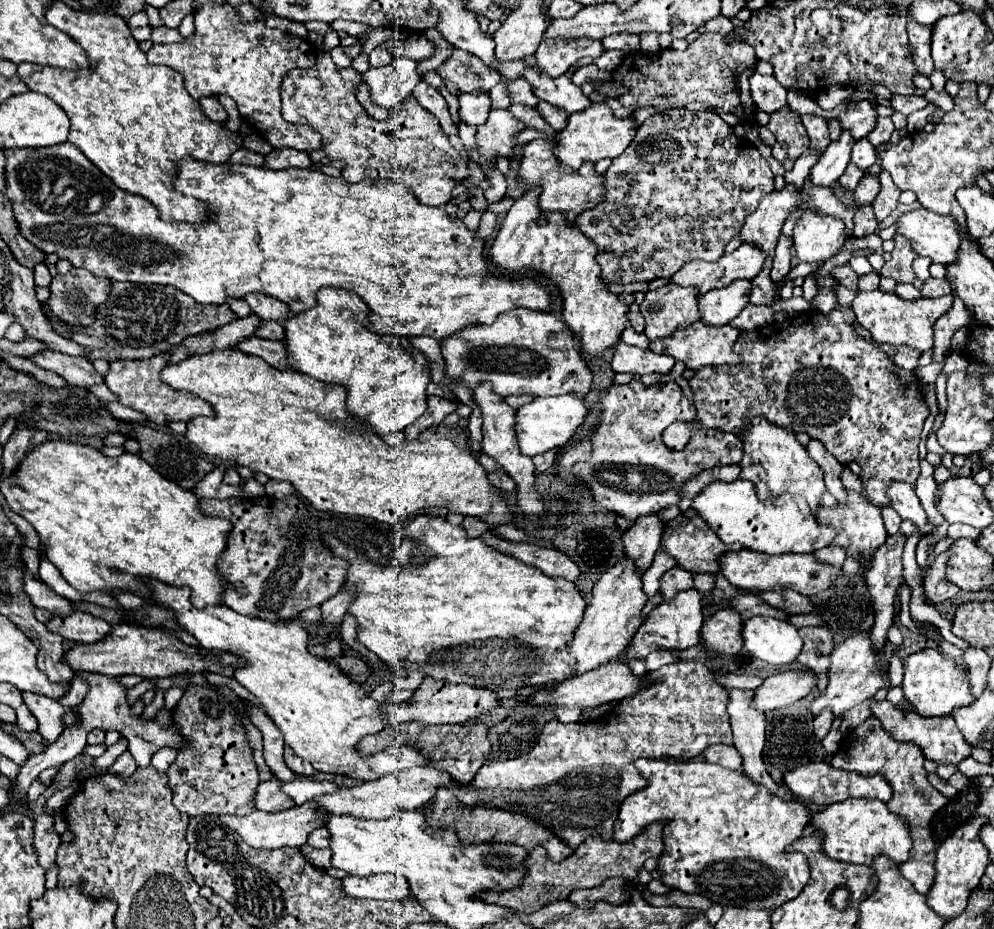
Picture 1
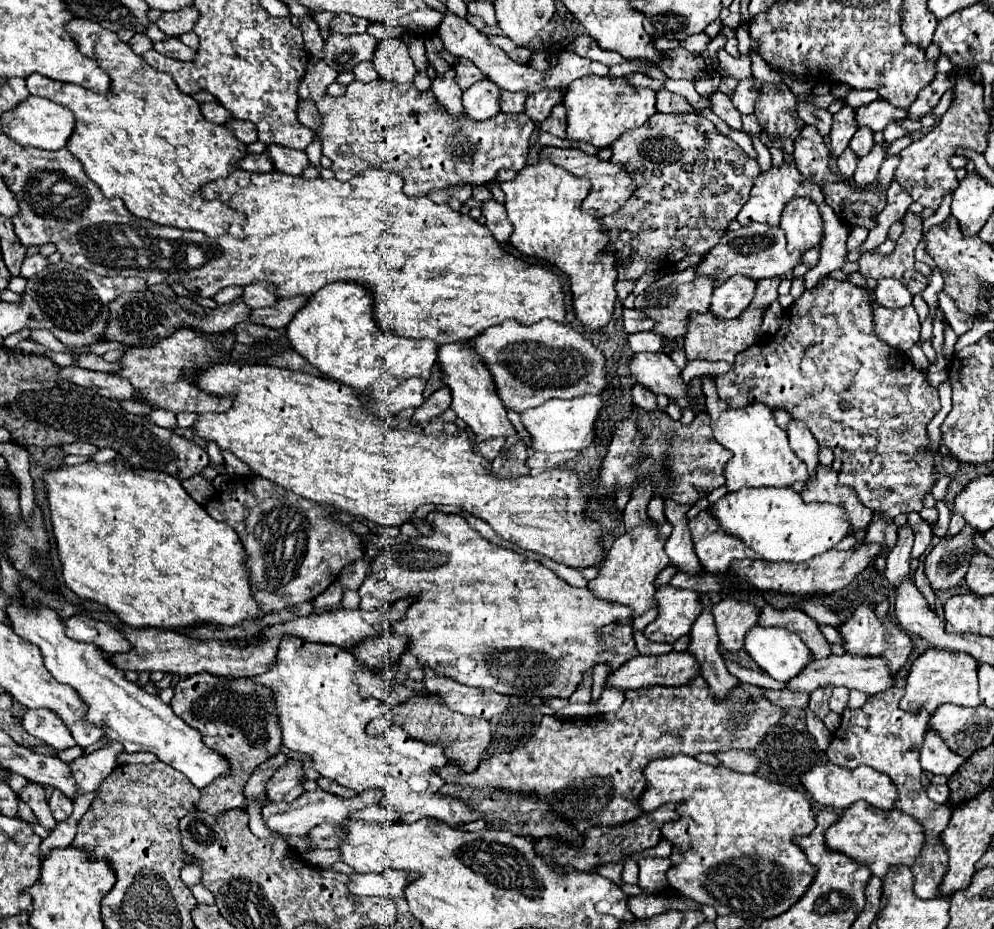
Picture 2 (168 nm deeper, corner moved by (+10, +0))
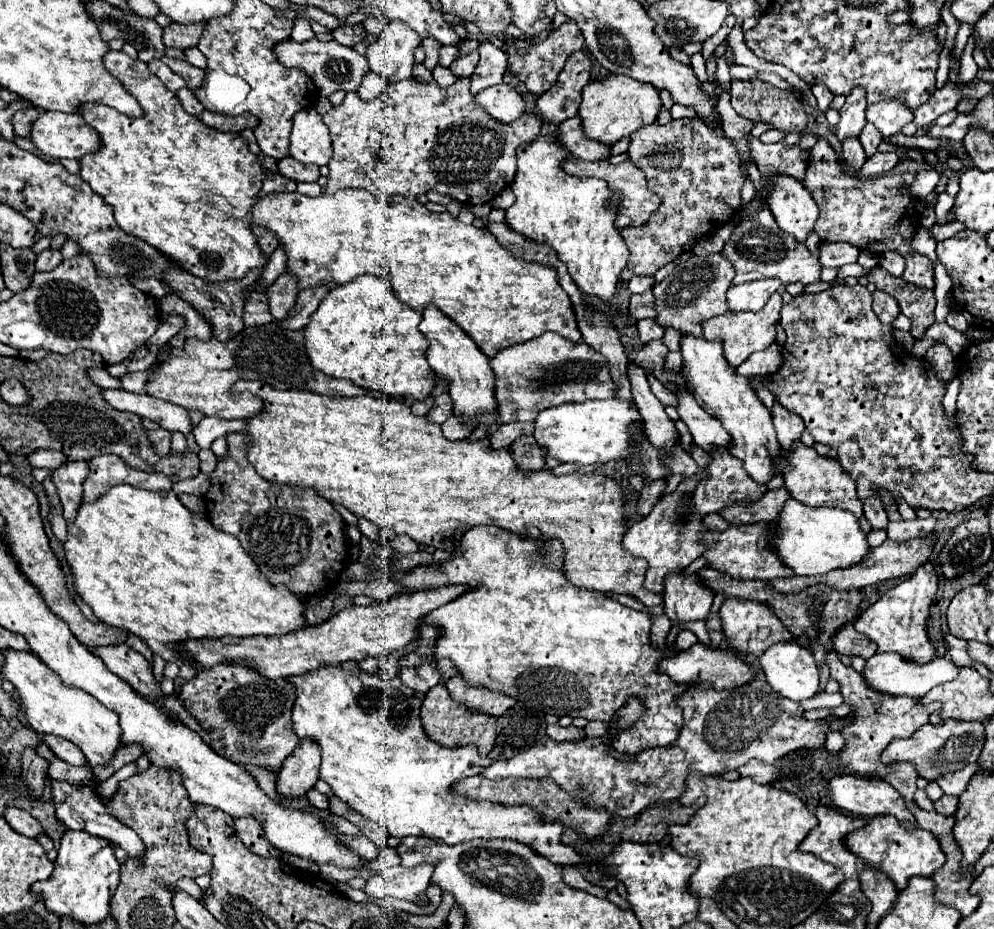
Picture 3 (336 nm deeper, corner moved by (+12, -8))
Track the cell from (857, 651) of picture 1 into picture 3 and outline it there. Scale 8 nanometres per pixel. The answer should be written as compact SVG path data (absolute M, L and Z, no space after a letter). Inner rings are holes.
M924 564L920 566L912 578L906 582L890 588L876 604L872 604L860 618L854 622L854 628L866 634L872 642L878 644L878 652L898 652L910 660L920 664L928 664L936 658L936 648L928 638L928 620L930 620L930 606L936 600L938 590L938 574L934 566Z

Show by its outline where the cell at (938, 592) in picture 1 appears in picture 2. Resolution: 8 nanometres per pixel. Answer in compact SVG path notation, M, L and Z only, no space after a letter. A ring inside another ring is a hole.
M966 524L960 534L944 538L940 544L932 548L932 552L928 552L924 562L924 574L934 592L948 590L964 582L970 556L976 550L972 544L972 534L974 528Z

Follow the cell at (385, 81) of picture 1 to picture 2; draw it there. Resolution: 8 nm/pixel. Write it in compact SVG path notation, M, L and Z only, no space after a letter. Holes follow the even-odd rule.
M400 38L384 40L382 48L378 48L378 52L374 52L372 62L374 62L380 78L390 80L394 84L412 82L412 78L416 76L416 68L412 64L408 48Z

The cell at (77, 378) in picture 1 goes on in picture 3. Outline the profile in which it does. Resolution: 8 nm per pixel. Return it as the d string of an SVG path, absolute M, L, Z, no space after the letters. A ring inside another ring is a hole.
M104 390L104 400L116 410L126 410L138 414L140 418L150 418L160 428L166 428L170 432L182 432L184 436L192 432L192 420L188 416L188 410L168 404L160 398L134 394L128 390Z

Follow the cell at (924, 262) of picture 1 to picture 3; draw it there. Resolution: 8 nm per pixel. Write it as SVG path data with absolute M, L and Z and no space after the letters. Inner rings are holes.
M818 140L810 150L810 164L806 178L802 180L806 190L812 194L820 208L820 216L814 224L820 240L824 242L848 242L860 250L872 254L884 254L896 250L906 260L906 270L902 278L920 288L934 288L934 266L932 262L918 254L910 242L920 228L918 198L914 198L904 184L902 176L876 176L876 178L854 178L846 174L840 166L838 154L832 150L828 140Z

